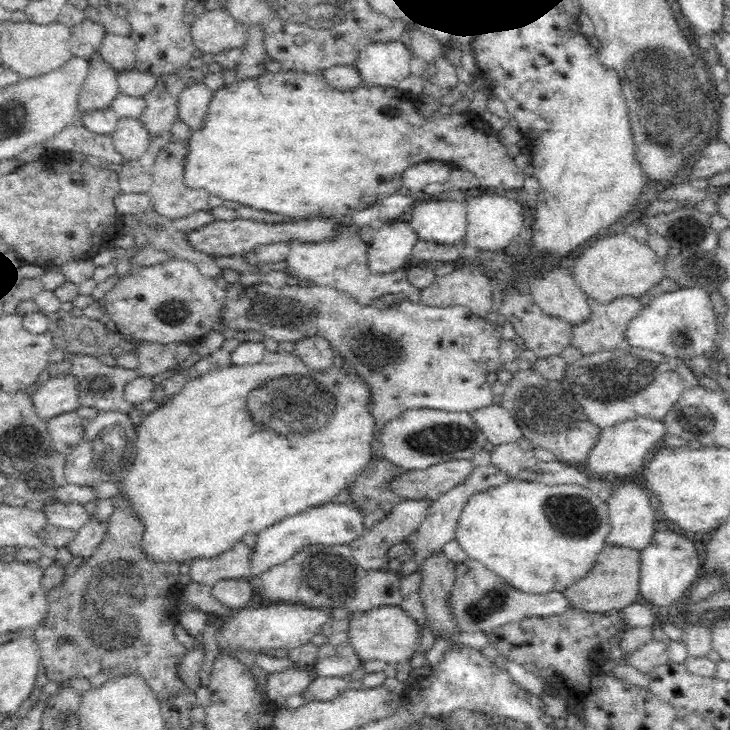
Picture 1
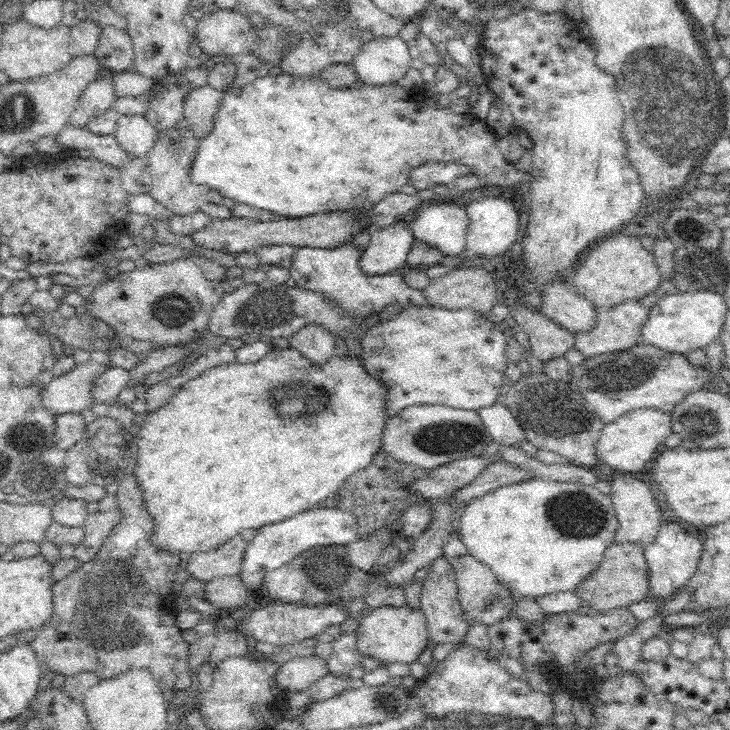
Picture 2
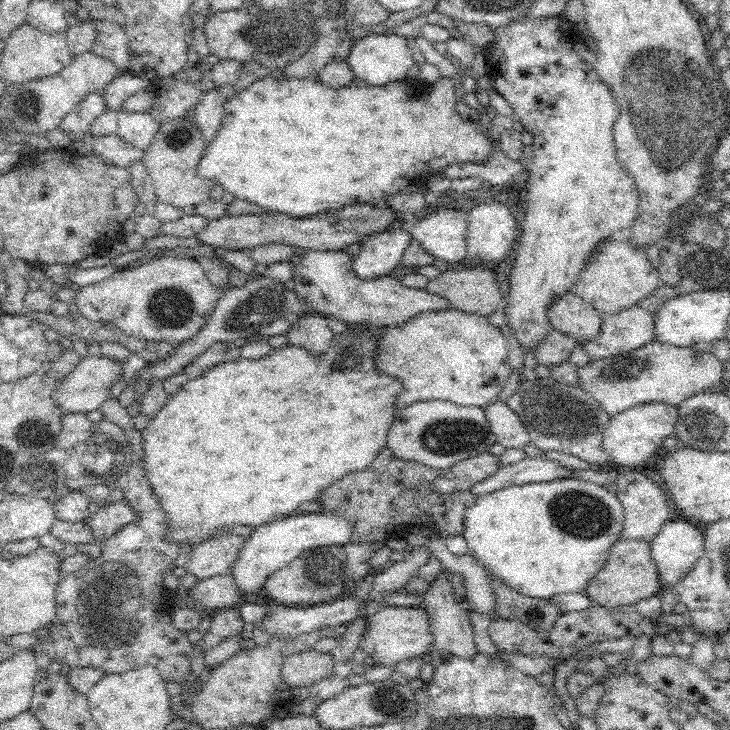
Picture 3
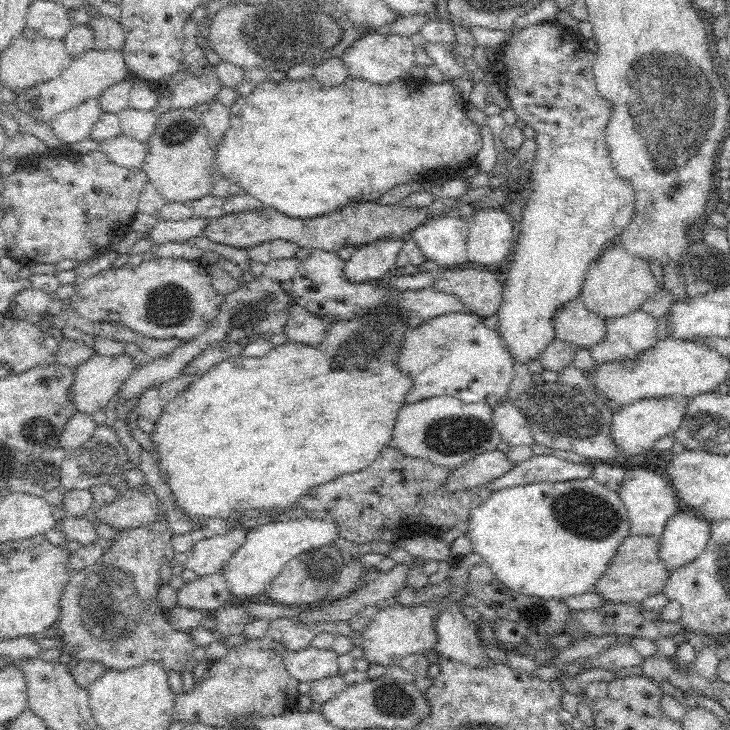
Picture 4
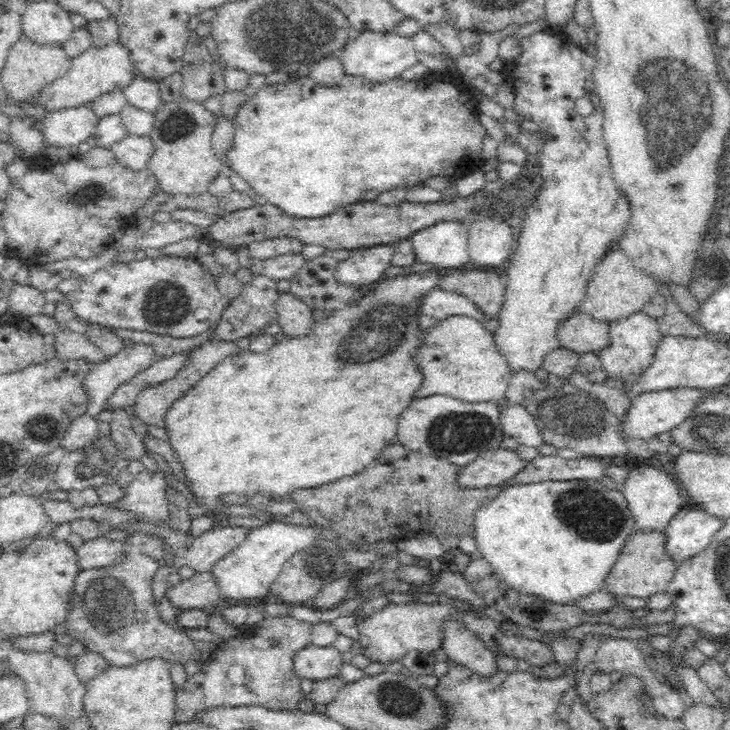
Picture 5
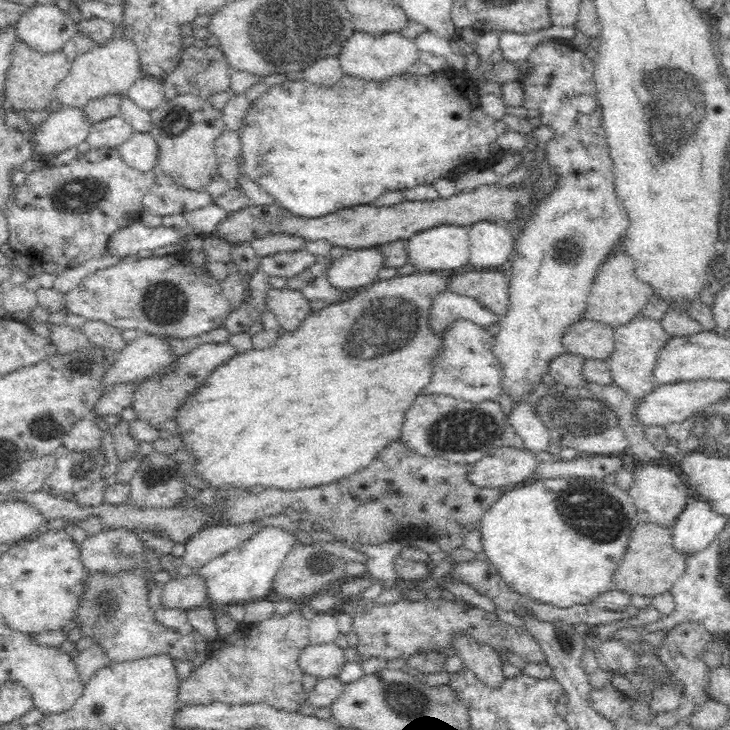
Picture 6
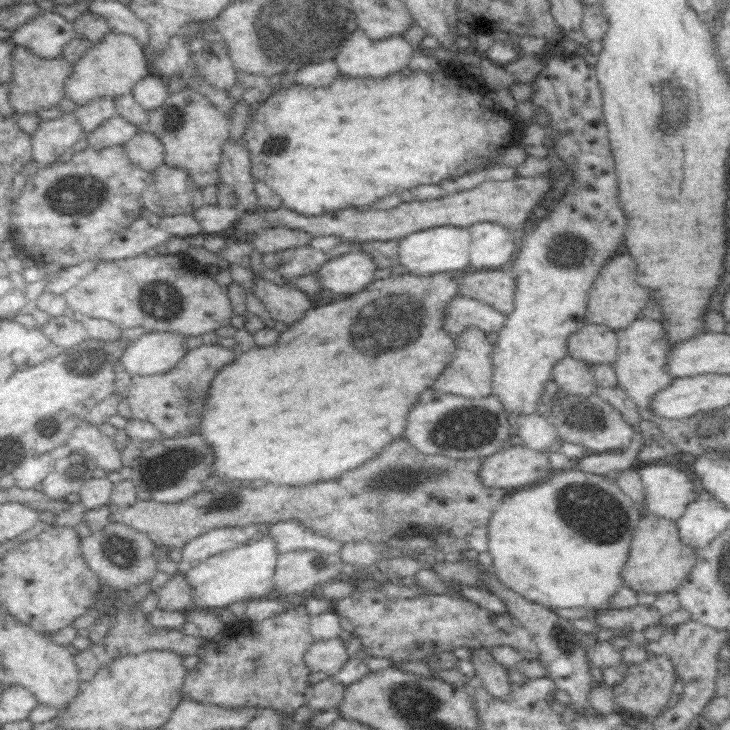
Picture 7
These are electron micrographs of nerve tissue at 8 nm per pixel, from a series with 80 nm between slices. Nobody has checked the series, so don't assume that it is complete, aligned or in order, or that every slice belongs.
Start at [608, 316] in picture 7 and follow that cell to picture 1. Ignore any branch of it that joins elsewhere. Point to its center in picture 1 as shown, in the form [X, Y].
[619, 266]

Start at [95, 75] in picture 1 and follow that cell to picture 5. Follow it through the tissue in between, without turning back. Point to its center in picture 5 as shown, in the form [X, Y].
[72, 126]

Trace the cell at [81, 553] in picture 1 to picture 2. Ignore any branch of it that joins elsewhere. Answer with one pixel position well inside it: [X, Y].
[99, 527]

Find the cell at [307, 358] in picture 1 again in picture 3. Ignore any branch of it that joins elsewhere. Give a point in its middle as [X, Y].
[311, 331]

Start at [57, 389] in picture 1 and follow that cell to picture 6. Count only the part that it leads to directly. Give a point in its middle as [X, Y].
[145, 357]

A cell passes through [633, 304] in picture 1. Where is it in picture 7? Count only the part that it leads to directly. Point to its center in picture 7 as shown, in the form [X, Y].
[642, 368]

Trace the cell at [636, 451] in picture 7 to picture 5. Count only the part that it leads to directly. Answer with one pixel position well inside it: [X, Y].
[544, 468]

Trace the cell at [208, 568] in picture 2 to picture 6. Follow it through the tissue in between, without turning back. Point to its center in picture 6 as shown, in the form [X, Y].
[214, 542]

